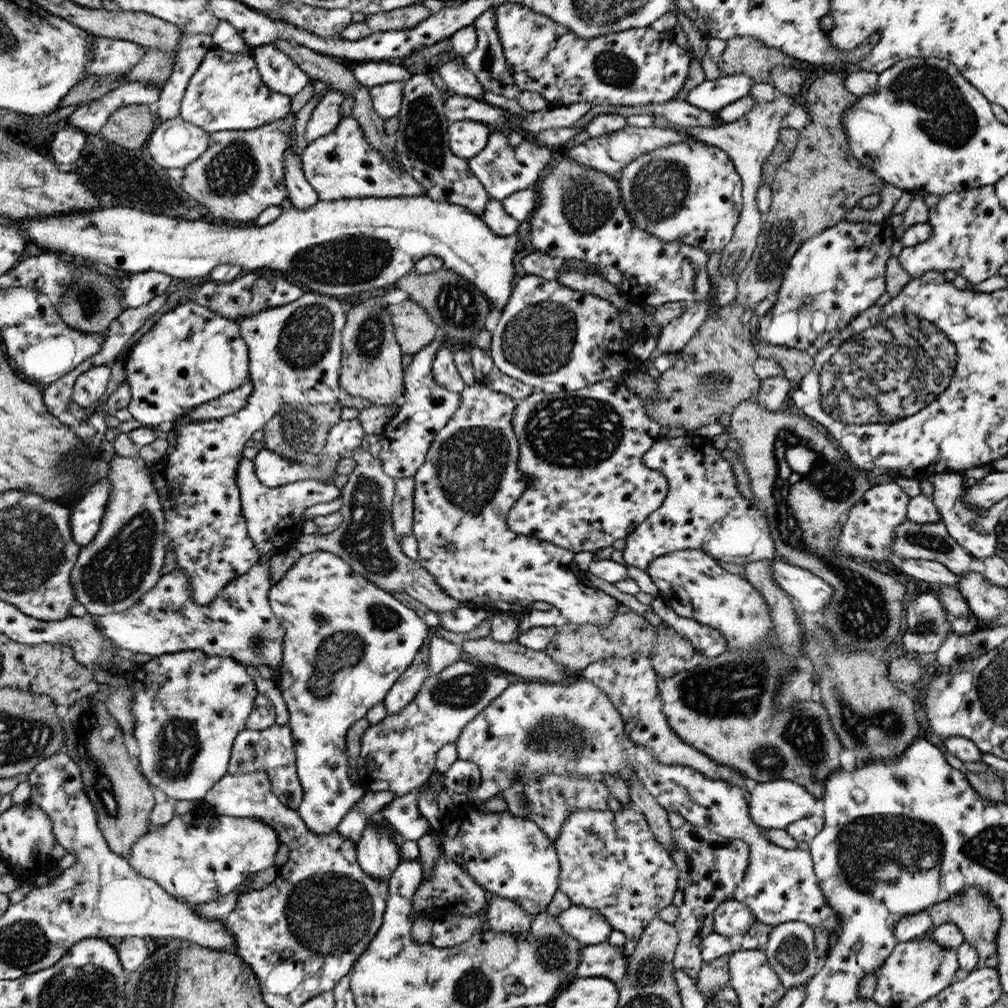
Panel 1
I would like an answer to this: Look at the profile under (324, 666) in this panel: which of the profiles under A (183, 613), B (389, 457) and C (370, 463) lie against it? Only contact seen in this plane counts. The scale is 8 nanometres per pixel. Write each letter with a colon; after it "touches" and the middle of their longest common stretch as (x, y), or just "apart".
A: touches (281, 625)
B: apart
C: touches (351, 567)

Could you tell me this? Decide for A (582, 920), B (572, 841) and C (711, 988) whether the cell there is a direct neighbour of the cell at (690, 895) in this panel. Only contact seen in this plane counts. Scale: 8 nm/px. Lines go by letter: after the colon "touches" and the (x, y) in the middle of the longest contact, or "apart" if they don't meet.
A: apart
B: touches (677, 878)
C: touches (700, 969)

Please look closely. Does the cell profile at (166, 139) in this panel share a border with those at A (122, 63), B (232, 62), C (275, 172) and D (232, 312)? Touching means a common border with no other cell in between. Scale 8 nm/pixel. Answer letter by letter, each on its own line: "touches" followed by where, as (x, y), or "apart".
A: apart
B: touches (194, 124)
C: touches (202, 153)
D: apart

